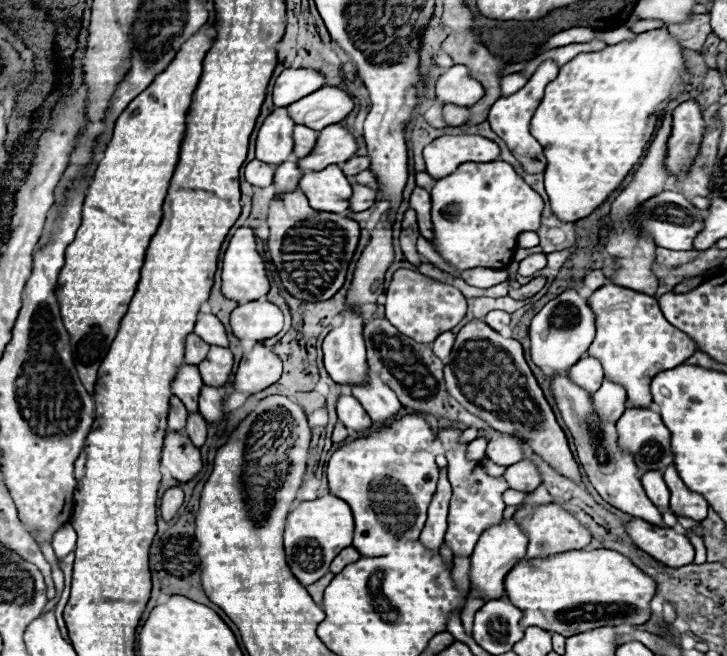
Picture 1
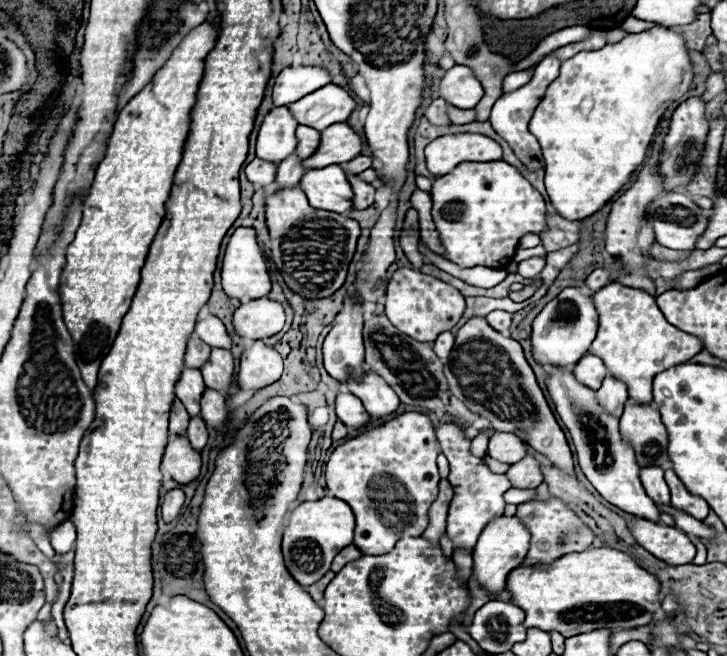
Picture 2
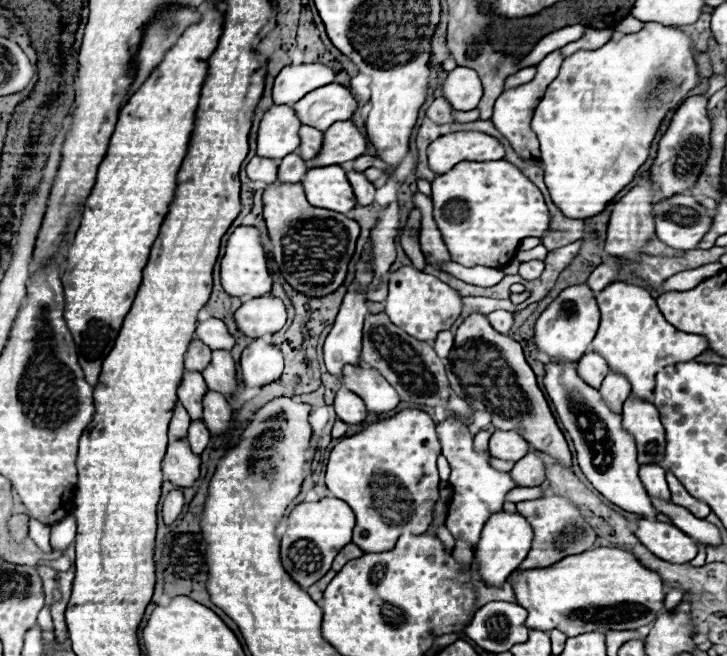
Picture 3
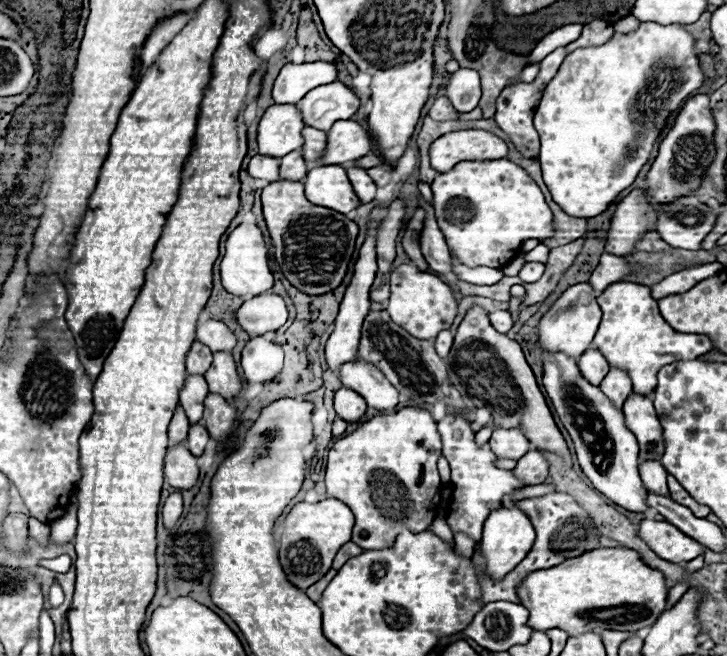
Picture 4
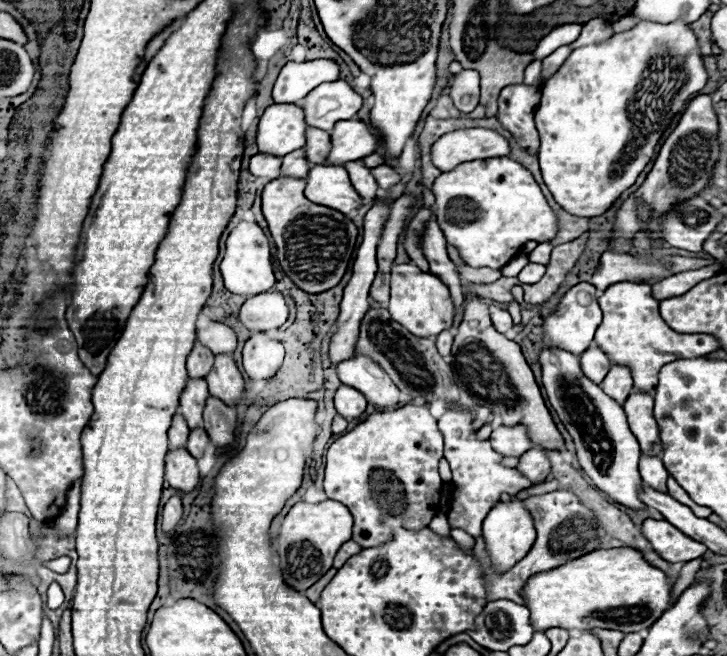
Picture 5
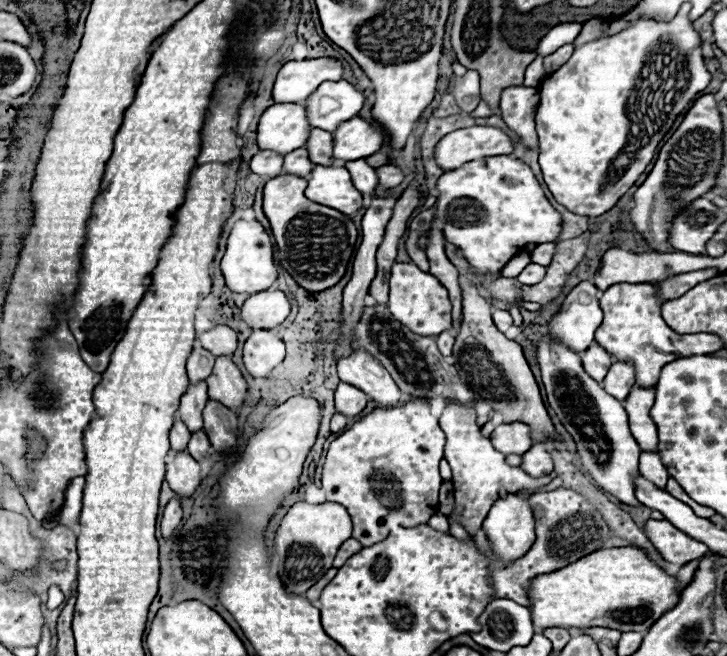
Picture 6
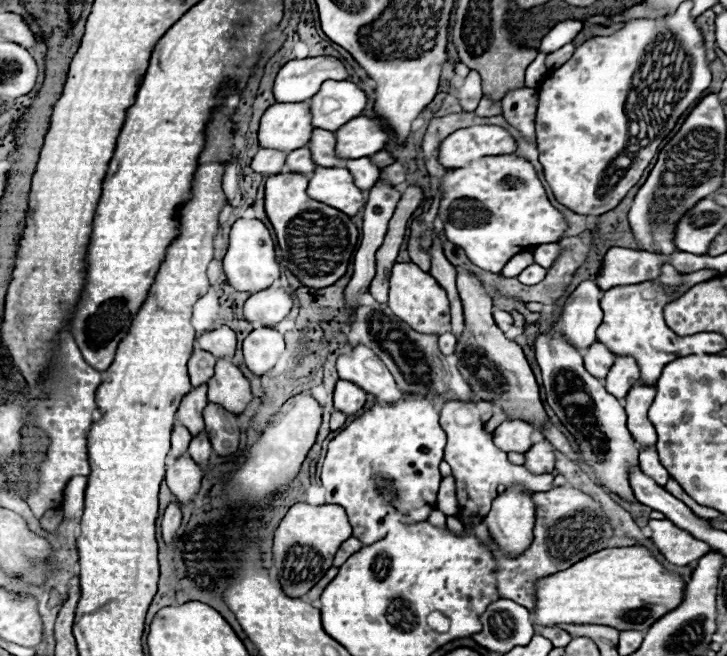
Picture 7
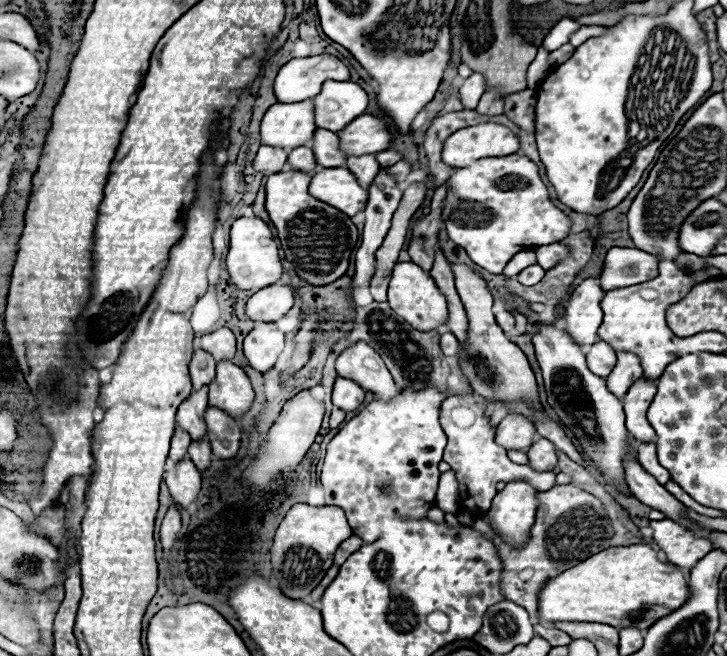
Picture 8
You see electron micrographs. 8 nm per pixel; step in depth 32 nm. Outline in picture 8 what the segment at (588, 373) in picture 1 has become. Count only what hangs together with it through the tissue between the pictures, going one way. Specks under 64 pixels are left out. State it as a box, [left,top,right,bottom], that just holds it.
[586,342,616,378]

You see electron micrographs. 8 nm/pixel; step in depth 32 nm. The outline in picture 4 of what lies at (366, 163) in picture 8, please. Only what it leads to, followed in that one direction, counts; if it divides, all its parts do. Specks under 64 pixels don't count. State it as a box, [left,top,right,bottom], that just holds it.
[346,162,376,204]

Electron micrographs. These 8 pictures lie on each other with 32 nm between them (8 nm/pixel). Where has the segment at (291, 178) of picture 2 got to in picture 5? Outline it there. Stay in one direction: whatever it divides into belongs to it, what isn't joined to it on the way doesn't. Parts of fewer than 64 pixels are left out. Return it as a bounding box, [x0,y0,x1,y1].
[282,148,310,178]

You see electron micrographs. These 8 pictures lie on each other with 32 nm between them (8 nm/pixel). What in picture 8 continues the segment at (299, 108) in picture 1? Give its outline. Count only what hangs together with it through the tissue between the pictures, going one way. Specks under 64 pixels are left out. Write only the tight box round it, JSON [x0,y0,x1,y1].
[314,82,368,132]

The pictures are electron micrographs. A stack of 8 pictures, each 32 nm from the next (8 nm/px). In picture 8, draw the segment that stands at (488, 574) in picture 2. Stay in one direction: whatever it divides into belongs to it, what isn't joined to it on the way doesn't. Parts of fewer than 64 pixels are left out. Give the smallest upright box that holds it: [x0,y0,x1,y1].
[490,480,538,544]

